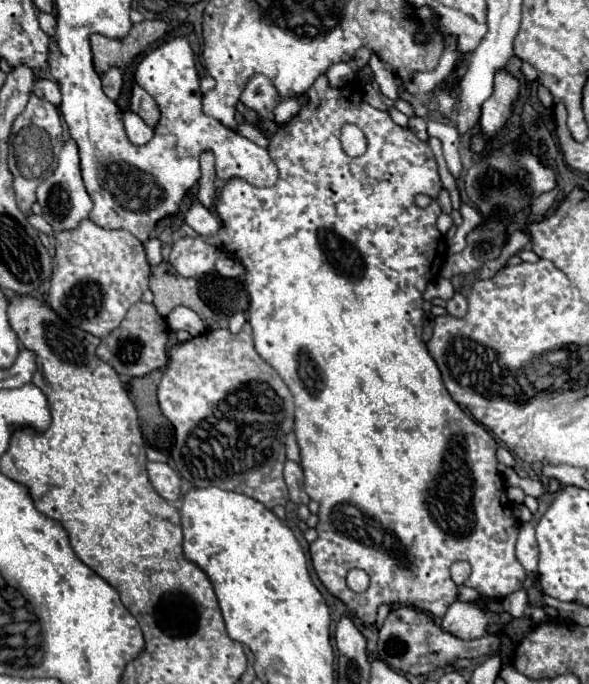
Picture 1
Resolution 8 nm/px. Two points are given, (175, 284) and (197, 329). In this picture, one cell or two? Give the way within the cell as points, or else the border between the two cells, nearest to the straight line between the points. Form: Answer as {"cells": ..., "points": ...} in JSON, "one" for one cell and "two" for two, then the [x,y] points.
{"cells":"two","points":[[165,318],[175,307],[184,305],[189,307],[189,309],[193,309],[201,317],[207,329]]}

